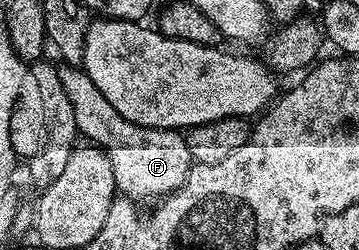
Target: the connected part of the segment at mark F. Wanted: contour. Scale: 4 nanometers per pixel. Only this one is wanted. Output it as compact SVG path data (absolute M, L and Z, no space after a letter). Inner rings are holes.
M65 64L60 67L58 74L74 112L78 135L92 145L100 146L111 160L118 195L138 204L146 204L174 194L185 185L189 169L195 163L187 148L185 134L180 129L164 130L129 123L99 92L83 69Z

